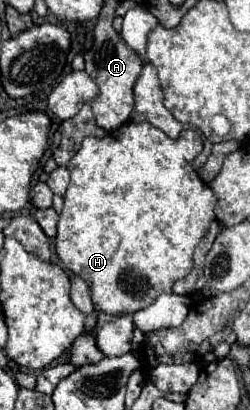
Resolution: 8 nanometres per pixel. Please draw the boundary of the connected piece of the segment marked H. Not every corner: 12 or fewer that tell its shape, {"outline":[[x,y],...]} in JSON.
{"outline":[[86,137],[56,253],[94,307],[148,307],[192,269],[214,193],[202,139]]}

